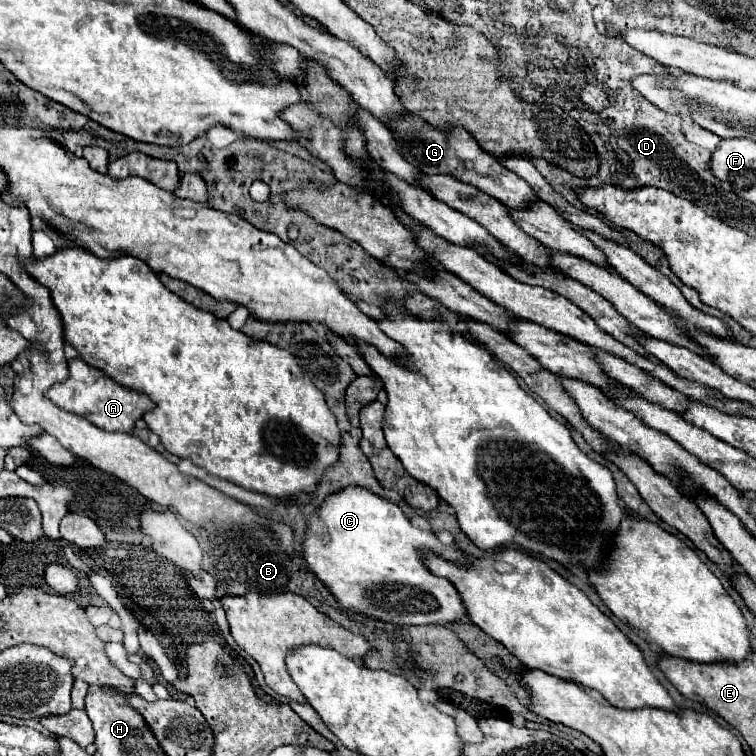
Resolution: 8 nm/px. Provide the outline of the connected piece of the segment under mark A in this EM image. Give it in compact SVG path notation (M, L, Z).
M72 358L68 360L70 366L70 376L60 382L54 384L46 396L60 408L80 414L86 420L90 420L94 426L102 428L102 430L110 430L110 432L132 432L134 422L142 418L144 412L154 408L154 402L148 396L142 396L140 392L134 392L132 388L120 386L116 384L112 378L108 378L102 370L88 366L84 360L80 358Z

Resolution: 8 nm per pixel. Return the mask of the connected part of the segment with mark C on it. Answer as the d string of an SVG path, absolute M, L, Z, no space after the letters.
M356 486L326 496L308 520L302 544L308 570L346 610L396 626L452 624L468 618L456 588L446 578L428 572L420 560L420 548L428 548L454 562L466 560L456 544L446 546L432 532L414 528L394 502Z

